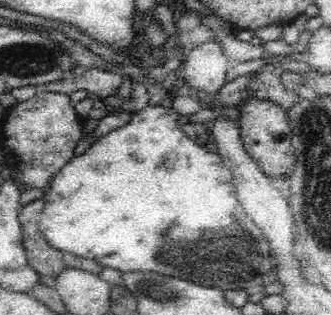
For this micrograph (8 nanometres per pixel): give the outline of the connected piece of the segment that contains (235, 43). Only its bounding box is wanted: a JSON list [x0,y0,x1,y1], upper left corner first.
[210,16,267,62]

